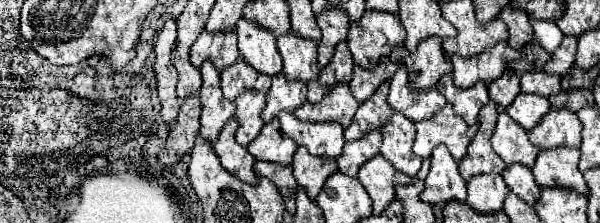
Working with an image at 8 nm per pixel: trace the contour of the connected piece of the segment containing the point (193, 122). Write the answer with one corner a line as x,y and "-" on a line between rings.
190,96
184,100
178,112
178,120
166,138
166,146
158,152
158,160
166,166
178,164
182,156
192,150
198,130
200,130
200,100
198,96

